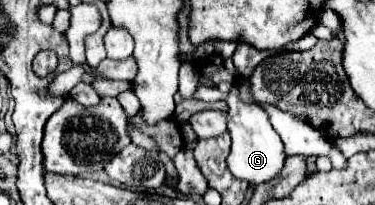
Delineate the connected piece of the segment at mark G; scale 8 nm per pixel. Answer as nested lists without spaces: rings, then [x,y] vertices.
[[[237,85],[231,89],[231,95],[227,99],[229,103],[229,135],[233,139],[231,145],[231,153],[227,159],[227,165],[231,169],[231,173],[237,179],[243,179],[247,183],[259,185],[259,183],[267,183],[271,179],[275,179],[285,163],[285,147],[283,141],[279,137],[279,133],[273,129],[273,125],[269,123],[267,113],[259,107],[259,105],[247,105],[239,99],[237,93]]]

